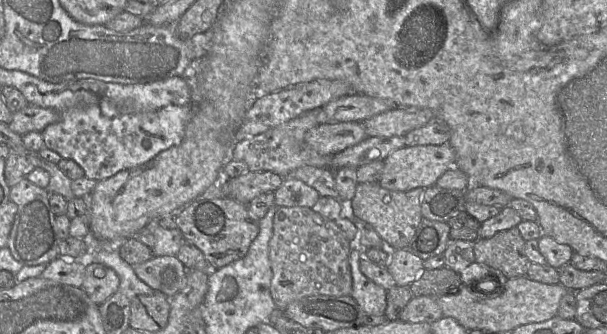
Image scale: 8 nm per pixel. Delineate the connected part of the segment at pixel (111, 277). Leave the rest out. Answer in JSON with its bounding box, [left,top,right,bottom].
[81,263,119,306]

